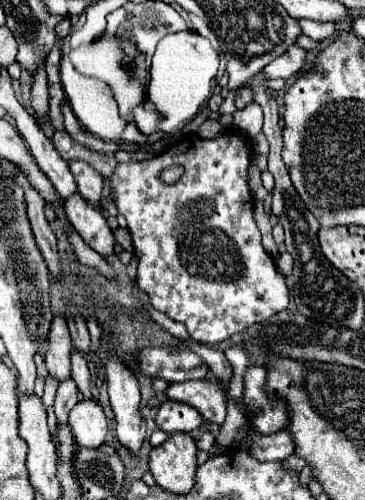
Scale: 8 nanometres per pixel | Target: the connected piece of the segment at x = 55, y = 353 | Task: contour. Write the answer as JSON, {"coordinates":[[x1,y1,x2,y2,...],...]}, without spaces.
{"coordinates":[[54,317,52,329,50,329,50,343,46,351,46,367,52,375,56,375,60,381,70,377,70,333,64,317]]}

